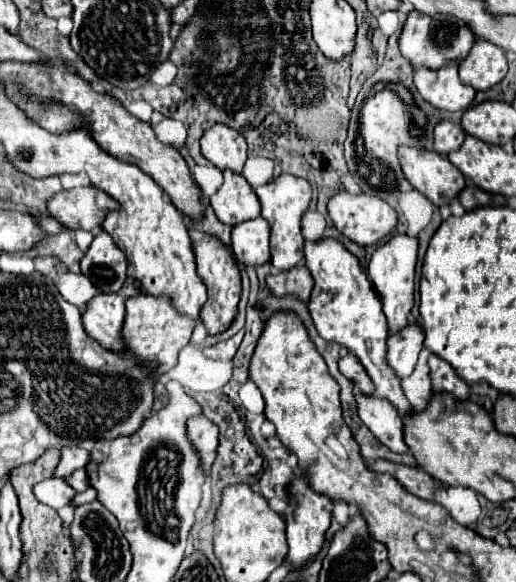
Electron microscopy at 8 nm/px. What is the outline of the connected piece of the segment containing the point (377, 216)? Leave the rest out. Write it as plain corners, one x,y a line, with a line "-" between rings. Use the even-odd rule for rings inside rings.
341,190
329,200
327,210
329,210
329,216
331,216
335,228
343,236
347,236
349,240
357,242
359,246
377,244
381,238
385,238
389,232
393,232
395,226
397,226
397,212
377,196
367,196
367,194
357,194
355,196
355,194
349,194
349,192

